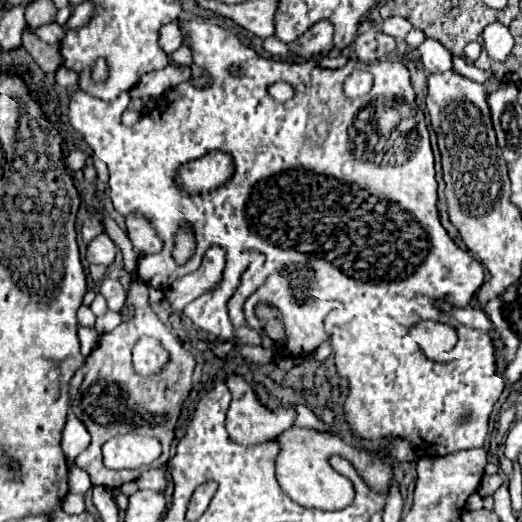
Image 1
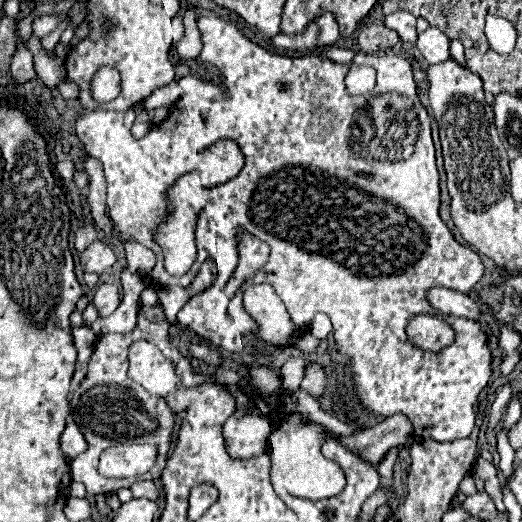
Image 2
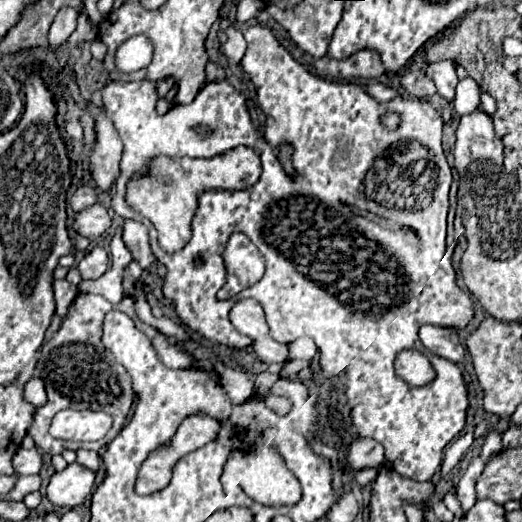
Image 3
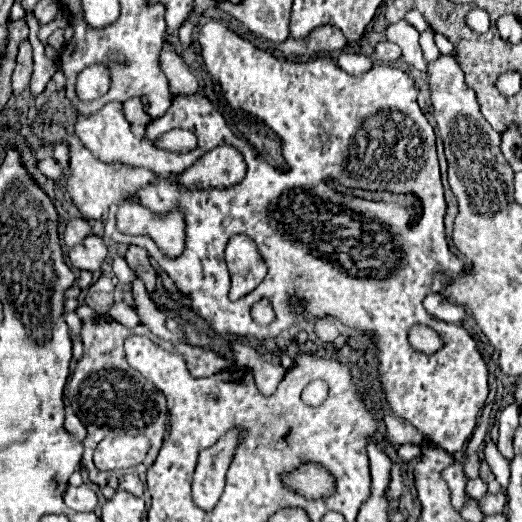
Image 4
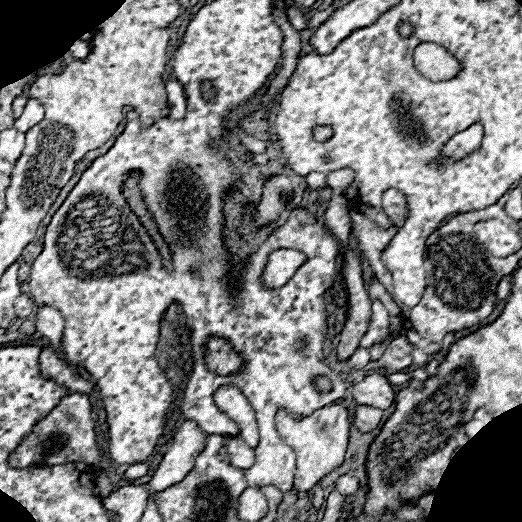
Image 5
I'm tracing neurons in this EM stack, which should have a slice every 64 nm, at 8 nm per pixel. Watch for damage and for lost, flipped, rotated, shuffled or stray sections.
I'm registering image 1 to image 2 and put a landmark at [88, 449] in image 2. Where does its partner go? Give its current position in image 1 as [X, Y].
[91, 443]

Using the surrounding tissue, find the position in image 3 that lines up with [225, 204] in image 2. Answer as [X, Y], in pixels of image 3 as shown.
[232, 213]

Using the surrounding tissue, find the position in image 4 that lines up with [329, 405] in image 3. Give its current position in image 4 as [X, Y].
[353, 395]

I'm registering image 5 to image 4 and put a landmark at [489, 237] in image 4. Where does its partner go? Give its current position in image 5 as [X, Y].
[89, 110]

